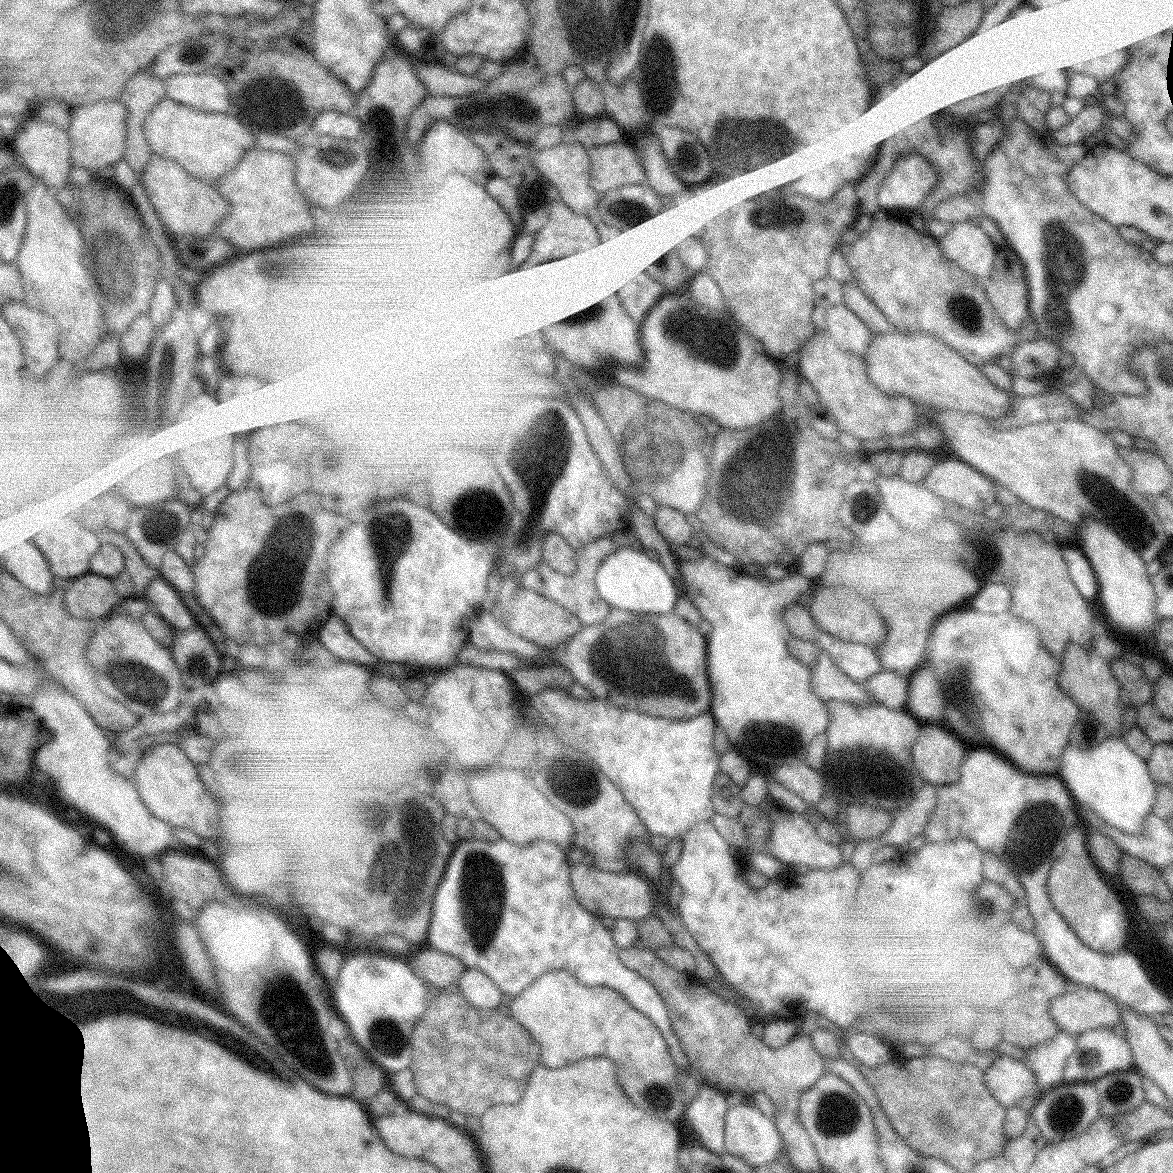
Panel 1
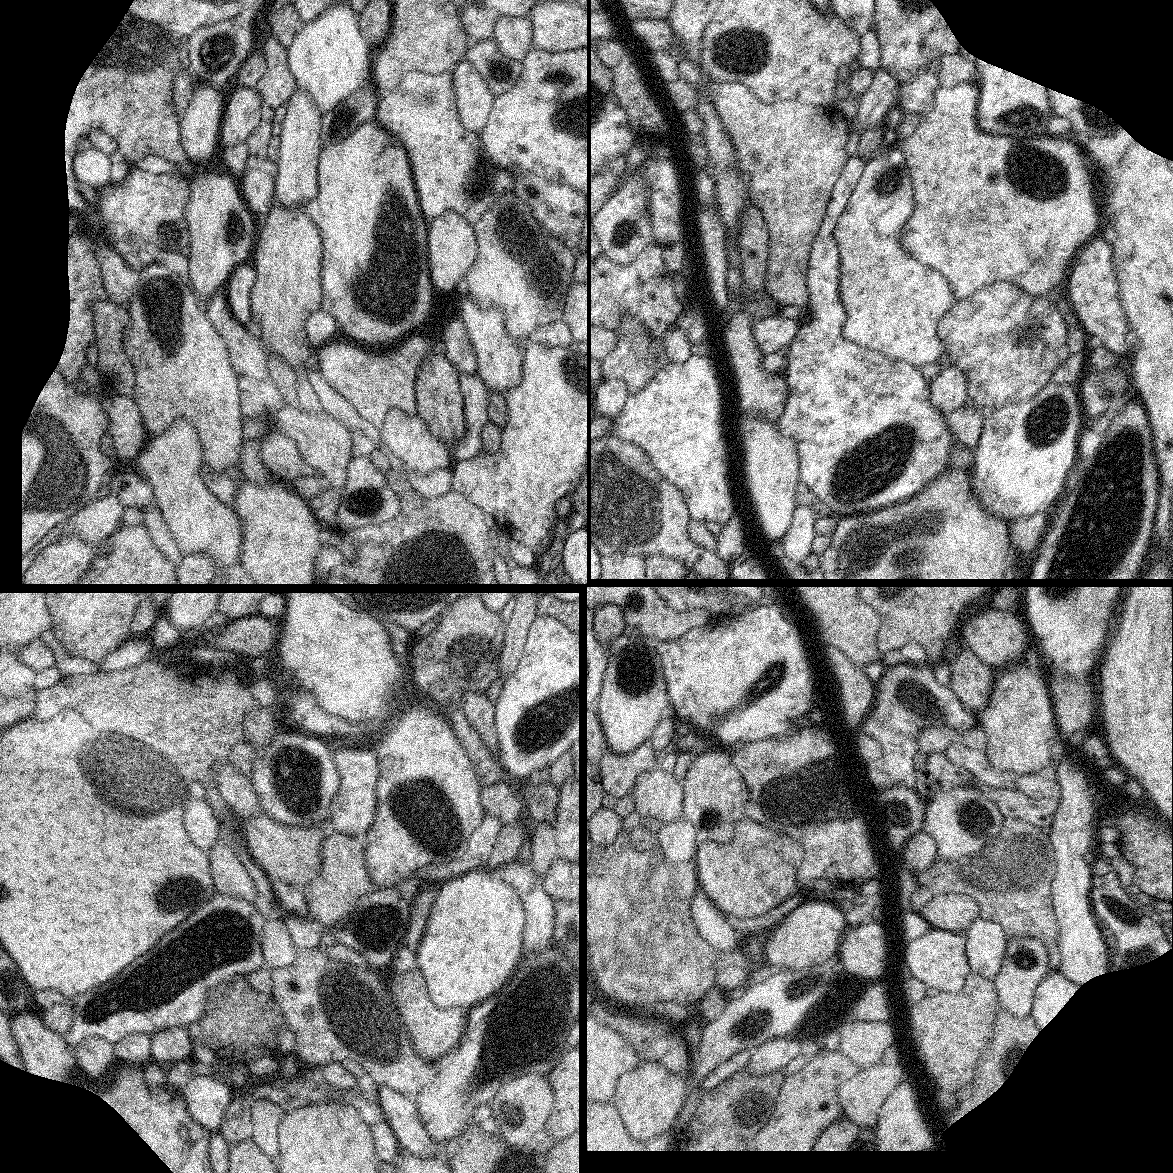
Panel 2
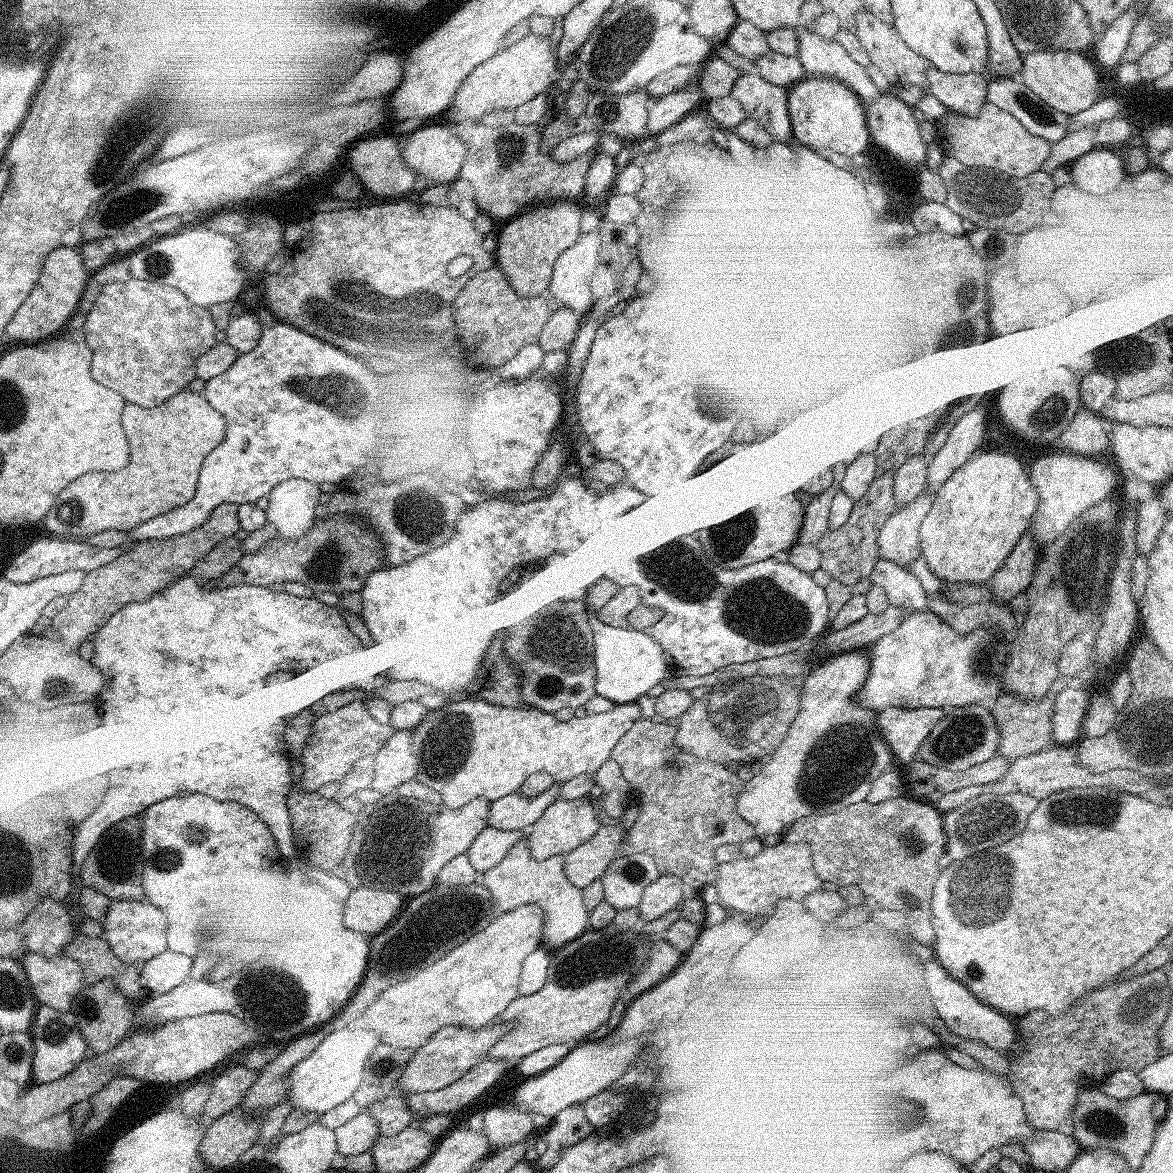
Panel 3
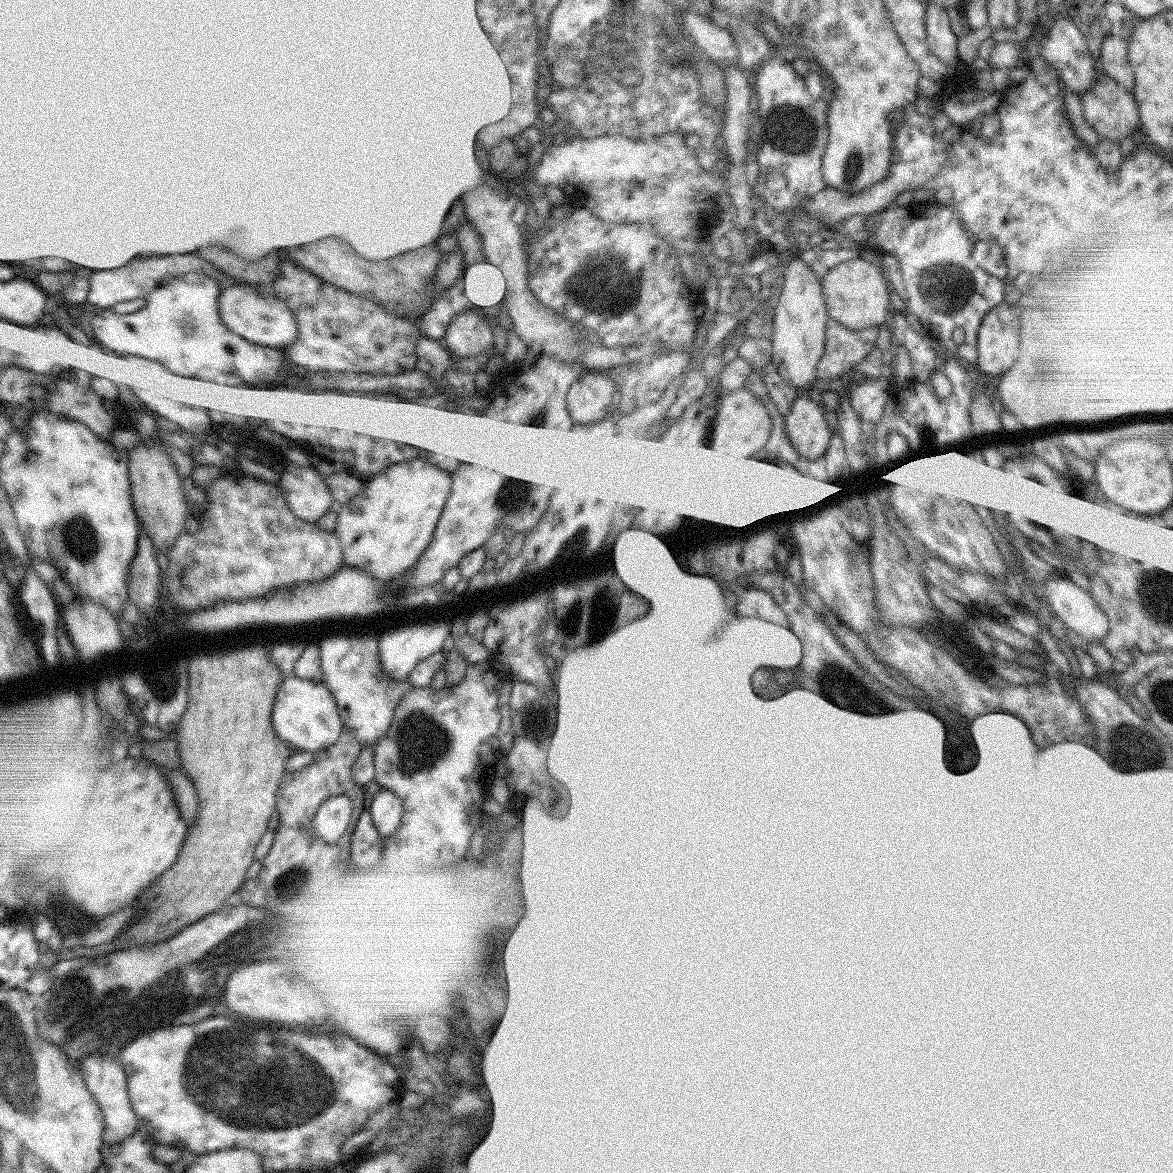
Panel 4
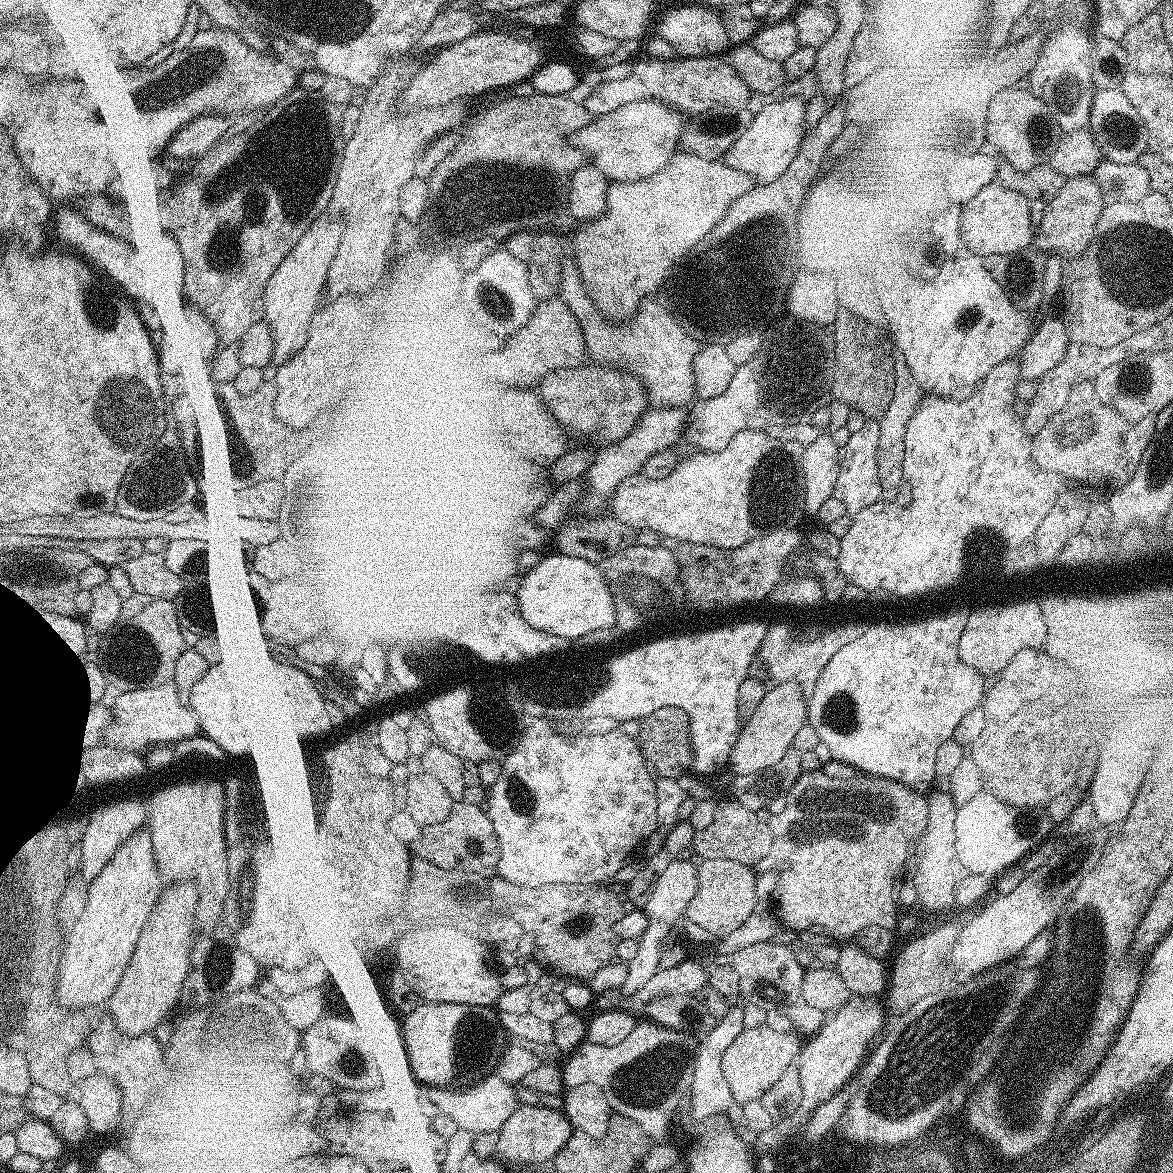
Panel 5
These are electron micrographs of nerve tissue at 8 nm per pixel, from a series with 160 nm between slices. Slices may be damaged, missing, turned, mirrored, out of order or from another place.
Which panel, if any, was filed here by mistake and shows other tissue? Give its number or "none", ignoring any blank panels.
4

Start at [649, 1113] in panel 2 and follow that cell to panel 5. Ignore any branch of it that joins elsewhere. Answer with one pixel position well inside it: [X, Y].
[153, 979]

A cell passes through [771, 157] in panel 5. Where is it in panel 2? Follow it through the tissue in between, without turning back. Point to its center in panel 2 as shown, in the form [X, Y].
[328, 60]

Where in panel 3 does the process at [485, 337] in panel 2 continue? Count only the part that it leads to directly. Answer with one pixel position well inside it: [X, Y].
[513, 812]

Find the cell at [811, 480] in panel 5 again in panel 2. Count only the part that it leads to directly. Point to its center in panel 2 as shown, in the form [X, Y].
[581, 312]

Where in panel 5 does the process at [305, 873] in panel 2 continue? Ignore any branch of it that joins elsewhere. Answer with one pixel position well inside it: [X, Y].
[151, 578]

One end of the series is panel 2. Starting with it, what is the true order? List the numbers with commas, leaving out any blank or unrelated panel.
2, 1, 3, 5

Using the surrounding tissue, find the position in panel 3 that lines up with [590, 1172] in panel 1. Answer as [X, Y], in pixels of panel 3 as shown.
[11, 435]

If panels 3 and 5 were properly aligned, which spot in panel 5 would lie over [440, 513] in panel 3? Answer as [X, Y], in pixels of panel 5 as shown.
[768, 636]

